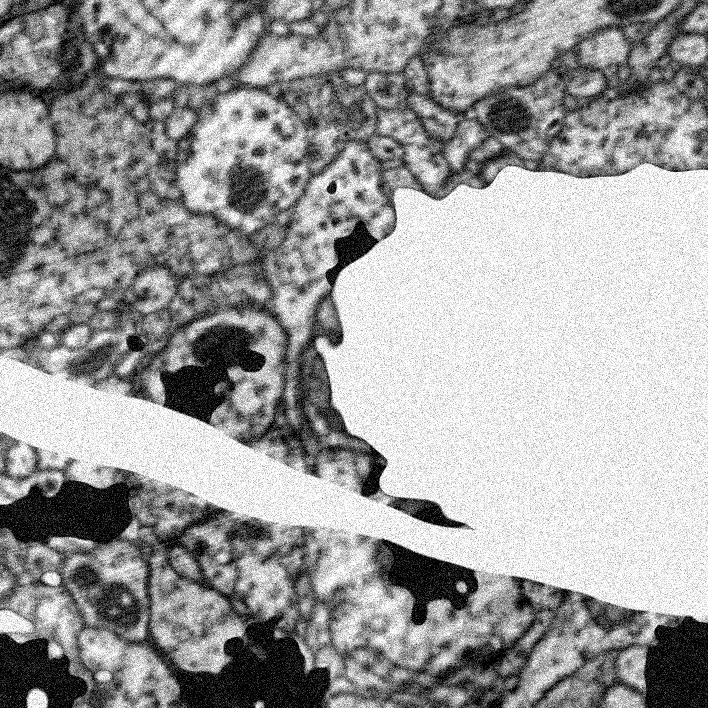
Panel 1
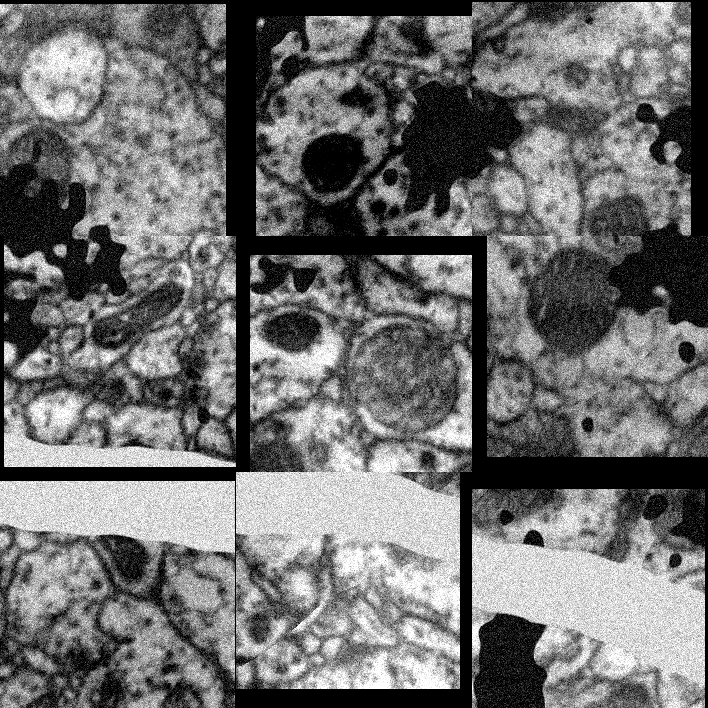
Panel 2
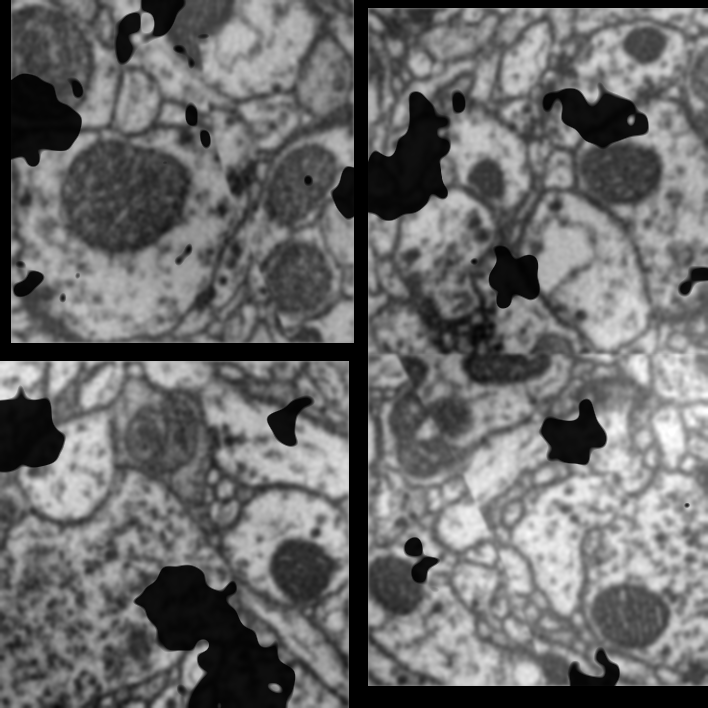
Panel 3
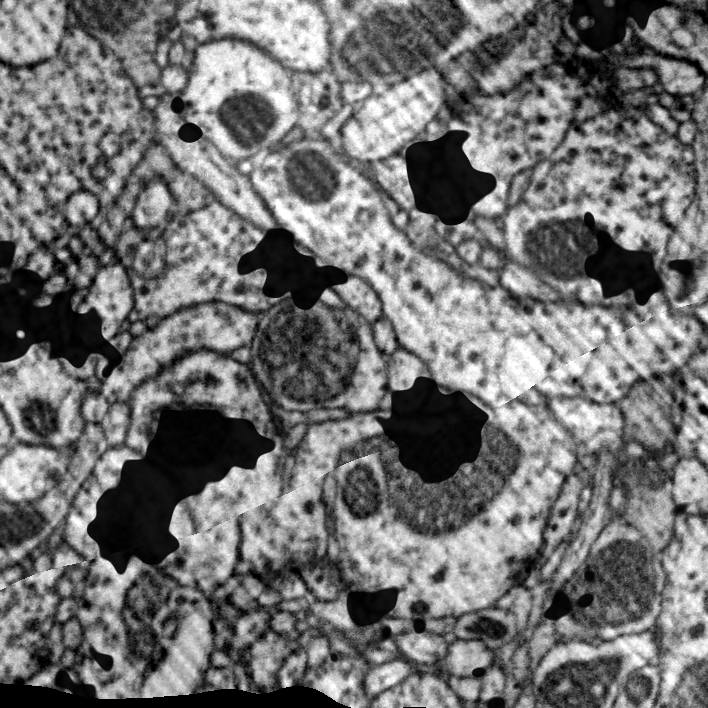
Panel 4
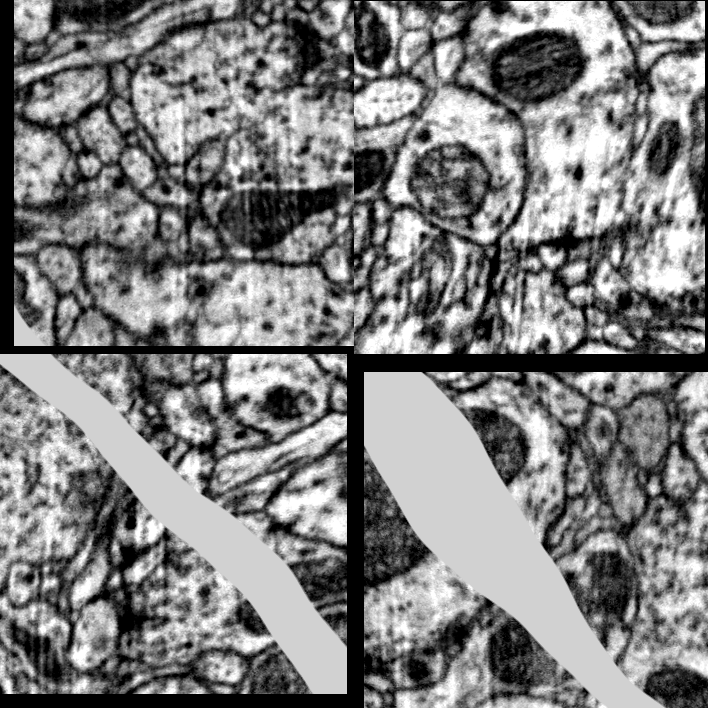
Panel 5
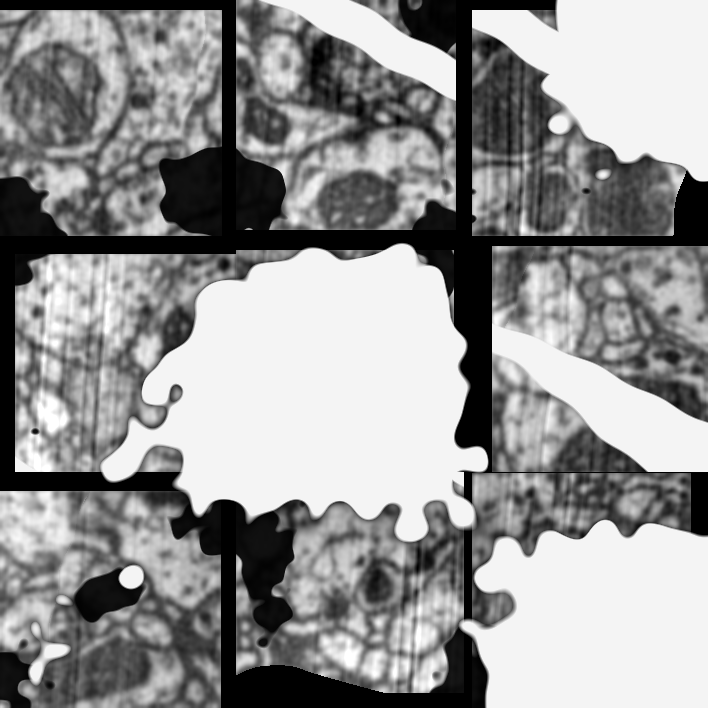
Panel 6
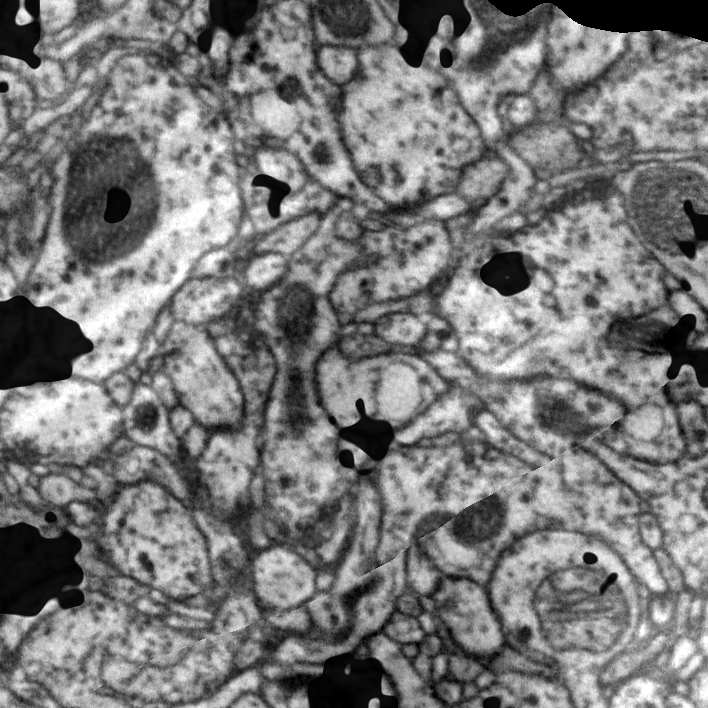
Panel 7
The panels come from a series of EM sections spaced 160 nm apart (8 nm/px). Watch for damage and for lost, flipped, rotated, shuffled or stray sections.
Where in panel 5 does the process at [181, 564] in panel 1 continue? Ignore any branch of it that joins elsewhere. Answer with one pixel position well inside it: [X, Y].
[448, 56]

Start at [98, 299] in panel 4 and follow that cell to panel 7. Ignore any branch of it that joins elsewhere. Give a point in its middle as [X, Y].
[283, 579]

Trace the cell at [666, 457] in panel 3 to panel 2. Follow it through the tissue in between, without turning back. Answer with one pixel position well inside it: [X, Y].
[649, 80]

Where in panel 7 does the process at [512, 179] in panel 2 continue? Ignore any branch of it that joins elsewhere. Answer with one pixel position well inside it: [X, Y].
[262, 271]

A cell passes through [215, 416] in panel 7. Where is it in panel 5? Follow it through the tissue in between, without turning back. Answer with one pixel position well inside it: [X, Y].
[60, 100]

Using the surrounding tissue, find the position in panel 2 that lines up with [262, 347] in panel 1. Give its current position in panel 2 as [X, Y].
[319, 333]

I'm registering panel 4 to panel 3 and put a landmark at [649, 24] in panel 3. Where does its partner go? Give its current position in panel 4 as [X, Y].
[215, 291]

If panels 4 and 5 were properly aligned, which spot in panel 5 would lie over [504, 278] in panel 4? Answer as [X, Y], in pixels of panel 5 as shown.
[196, 238]

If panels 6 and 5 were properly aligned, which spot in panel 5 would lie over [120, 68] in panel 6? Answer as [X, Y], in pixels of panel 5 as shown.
[520, 159]

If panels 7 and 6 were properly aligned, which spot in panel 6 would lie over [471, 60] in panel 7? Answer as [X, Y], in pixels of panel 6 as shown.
[185, 327]

